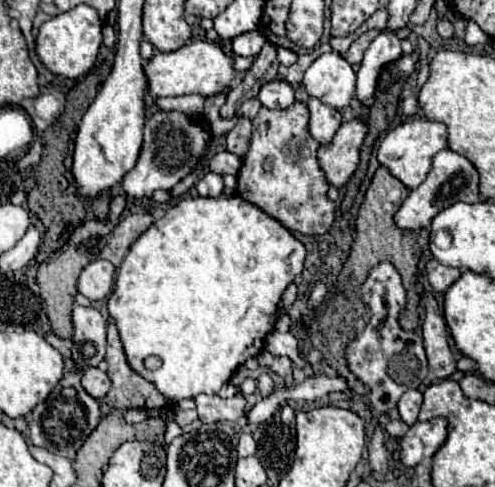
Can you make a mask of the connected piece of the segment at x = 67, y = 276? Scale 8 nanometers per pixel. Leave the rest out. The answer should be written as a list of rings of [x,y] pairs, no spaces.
[[[85,221],[81,227],[77,227],[69,241],[55,251],[43,265],[39,265],[37,271],[37,285],[41,289],[41,299],[47,303],[49,307],[49,321],[51,321],[51,331],[61,337],[61,339],[69,339],[73,335],[73,327],[71,327],[71,307],[75,301],[75,293],[77,293],[77,279],[79,279],[79,271],[99,255],[99,251],[105,245],[105,239],[109,235],[109,227],[101,221]]]

